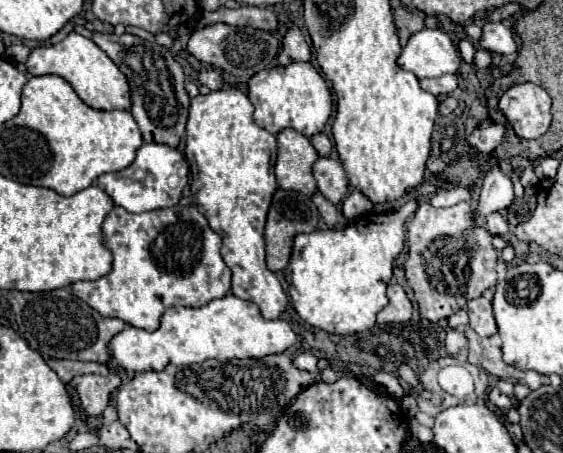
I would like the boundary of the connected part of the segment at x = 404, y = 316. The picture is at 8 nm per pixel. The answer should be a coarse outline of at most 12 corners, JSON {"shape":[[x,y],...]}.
{"shape":[[388,285],[380,325],[408,323],[414,309],[404,287]]}

